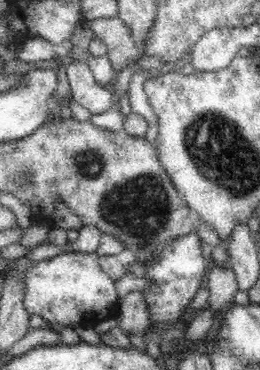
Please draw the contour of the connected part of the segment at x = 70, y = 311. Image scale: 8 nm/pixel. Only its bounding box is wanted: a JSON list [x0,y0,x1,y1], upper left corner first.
[21,253,119,327]

